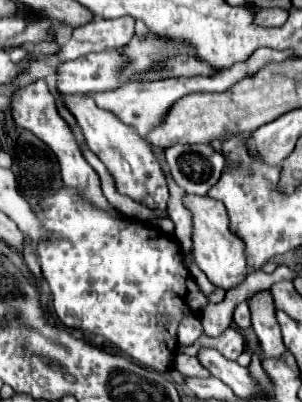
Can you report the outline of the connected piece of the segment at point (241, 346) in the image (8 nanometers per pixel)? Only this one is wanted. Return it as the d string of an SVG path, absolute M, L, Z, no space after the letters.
M227 328L219 338L209 338L209 336L203 336L199 342L184 347L178 343L177 352L180 354L187 354L190 356L197 356L201 348L215 348L219 350L225 358L229 360L237 360L241 356L241 352L245 350L245 342L243 342L243 336L235 330L235 328Z

